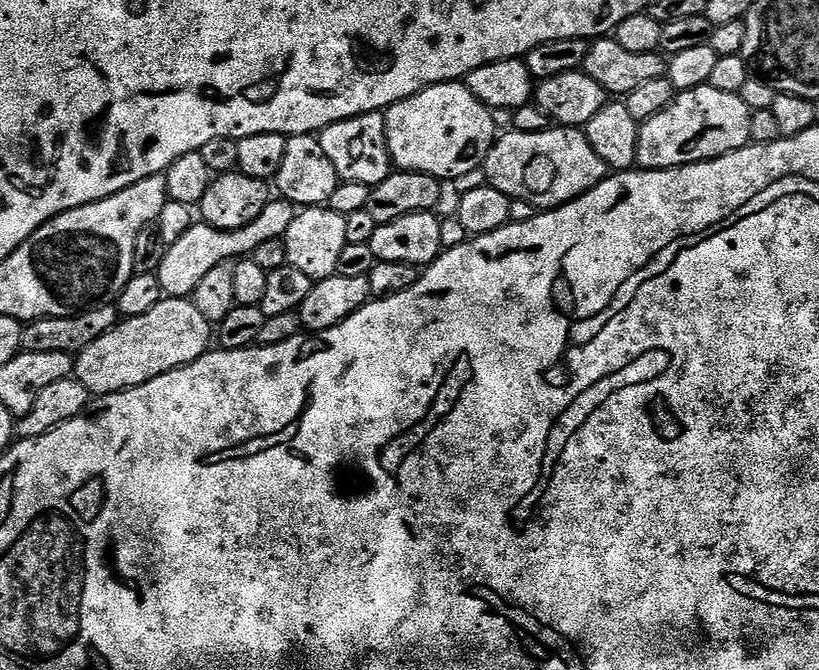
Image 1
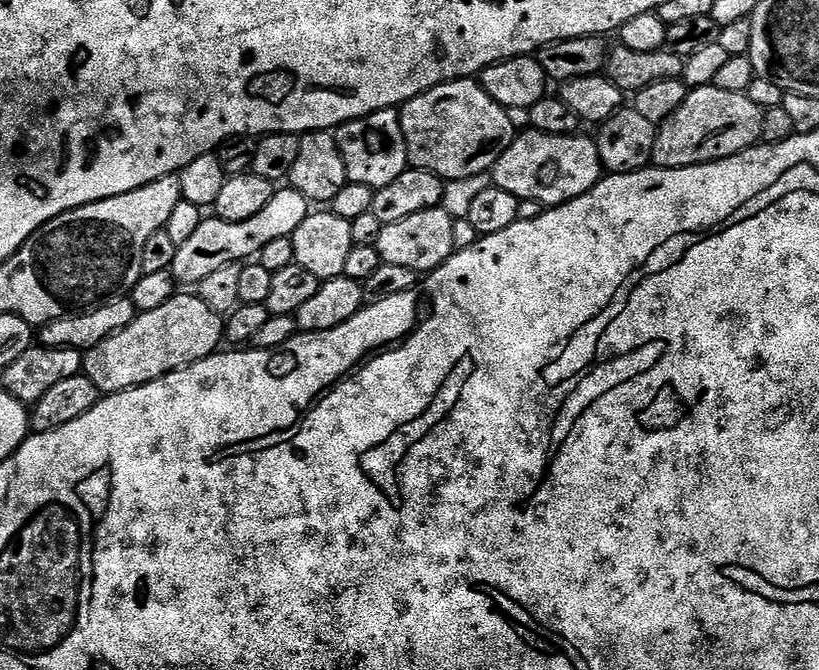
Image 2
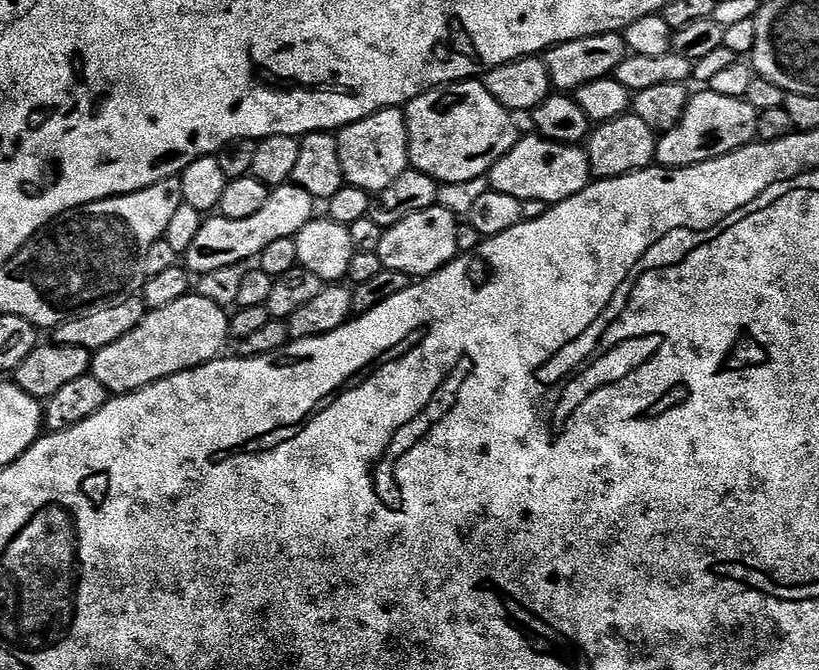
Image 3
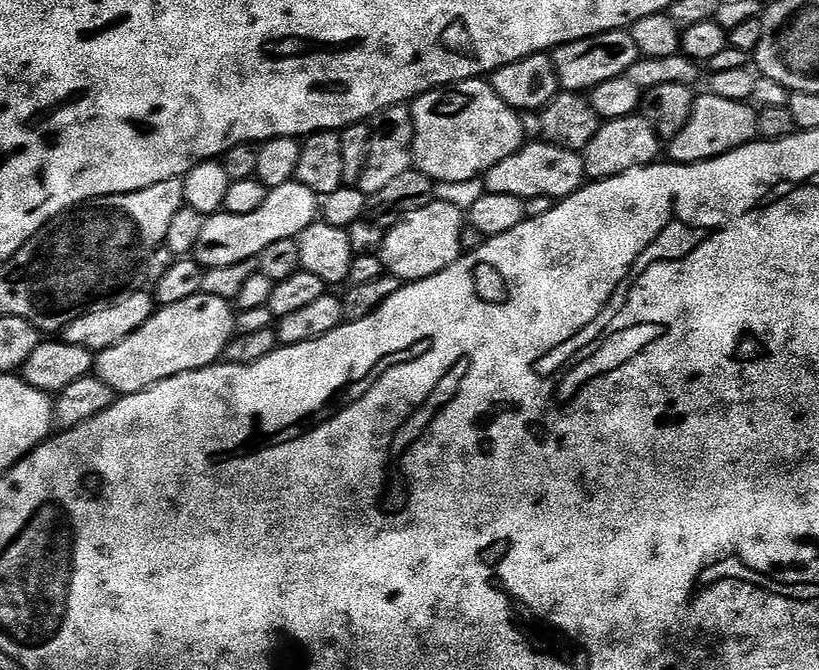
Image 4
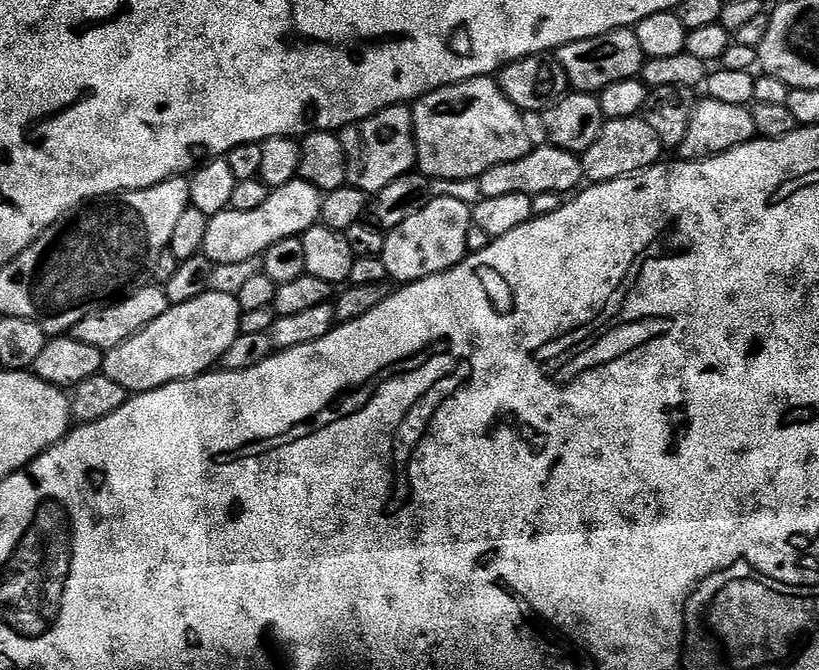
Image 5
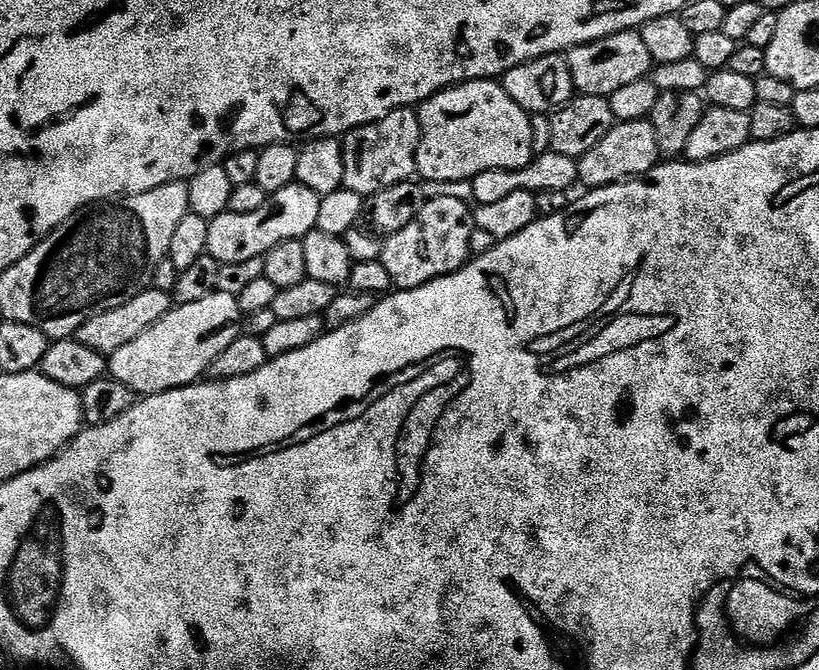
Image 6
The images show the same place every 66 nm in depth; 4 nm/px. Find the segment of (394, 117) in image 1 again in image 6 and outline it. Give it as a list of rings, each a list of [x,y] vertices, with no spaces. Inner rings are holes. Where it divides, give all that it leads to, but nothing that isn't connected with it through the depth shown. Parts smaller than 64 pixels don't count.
[[[470,80],[436,93],[419,105],[420,145],[416,151],[416,176],[421,181],[458,182],[482,174],[482,170],[518,170],[534,159],[531,115],[506,94],[496,80]]]

